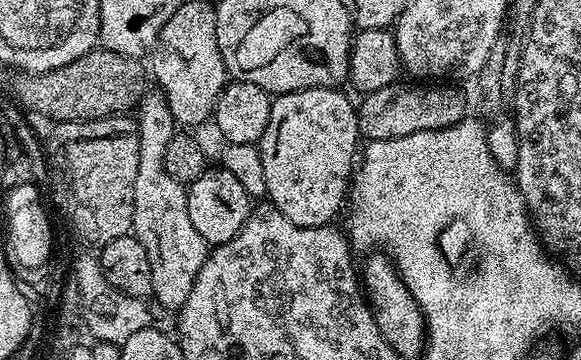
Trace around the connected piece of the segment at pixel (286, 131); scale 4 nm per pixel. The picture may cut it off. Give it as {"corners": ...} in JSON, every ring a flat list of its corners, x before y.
{"corners":[[339,88,334,89,303,89,302,91,294,91,293,93,281,93,279,96,273,100,272,106,270,107,270,123,266,123,266,131,262,135,262,139,258,142,258,148,260,154,262,155,262,168,266,171,266,191,268,192,267,200,270,202,271,208,277,209,282,215,286,215,286,219,290,219,290,223,294,223,298,227,318,227,319,225,326,225,332,222,335,222,337,219,336,212,339,211,340,208,343,207,344,201,346,205,346,198,349,196,350,193,350,182,353,180,354,177,354,165,352,169,352,160,357,160,358,157,358,145,356,149,356,140,361,140,361,134,359,129,359,119,357,117,357,106,354,104,352,105,352,101,350,98,347,97,346,94,340,93,344,92,341,91]]}

